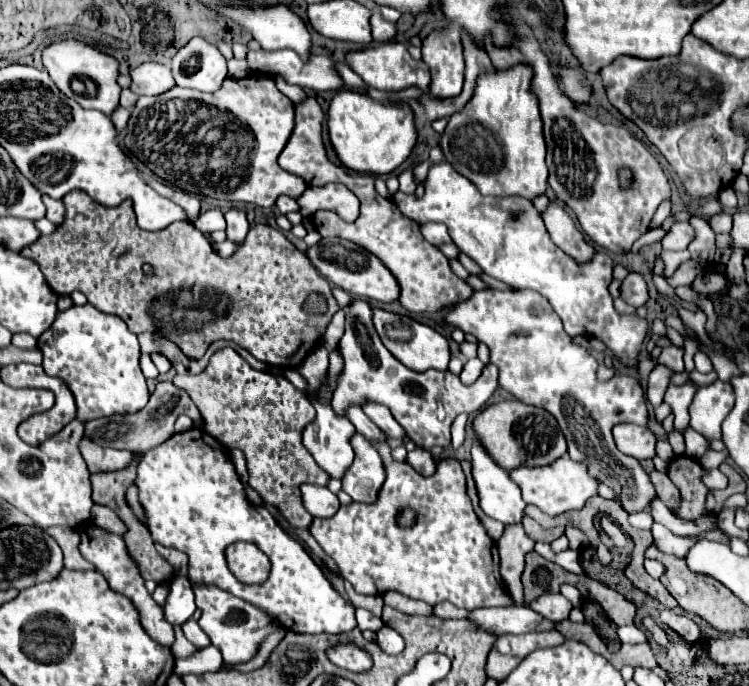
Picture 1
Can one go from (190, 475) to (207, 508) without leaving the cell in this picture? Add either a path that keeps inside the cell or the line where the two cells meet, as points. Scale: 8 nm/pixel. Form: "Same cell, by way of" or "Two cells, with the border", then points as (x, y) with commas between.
Same cell, by way of (205, 491)

